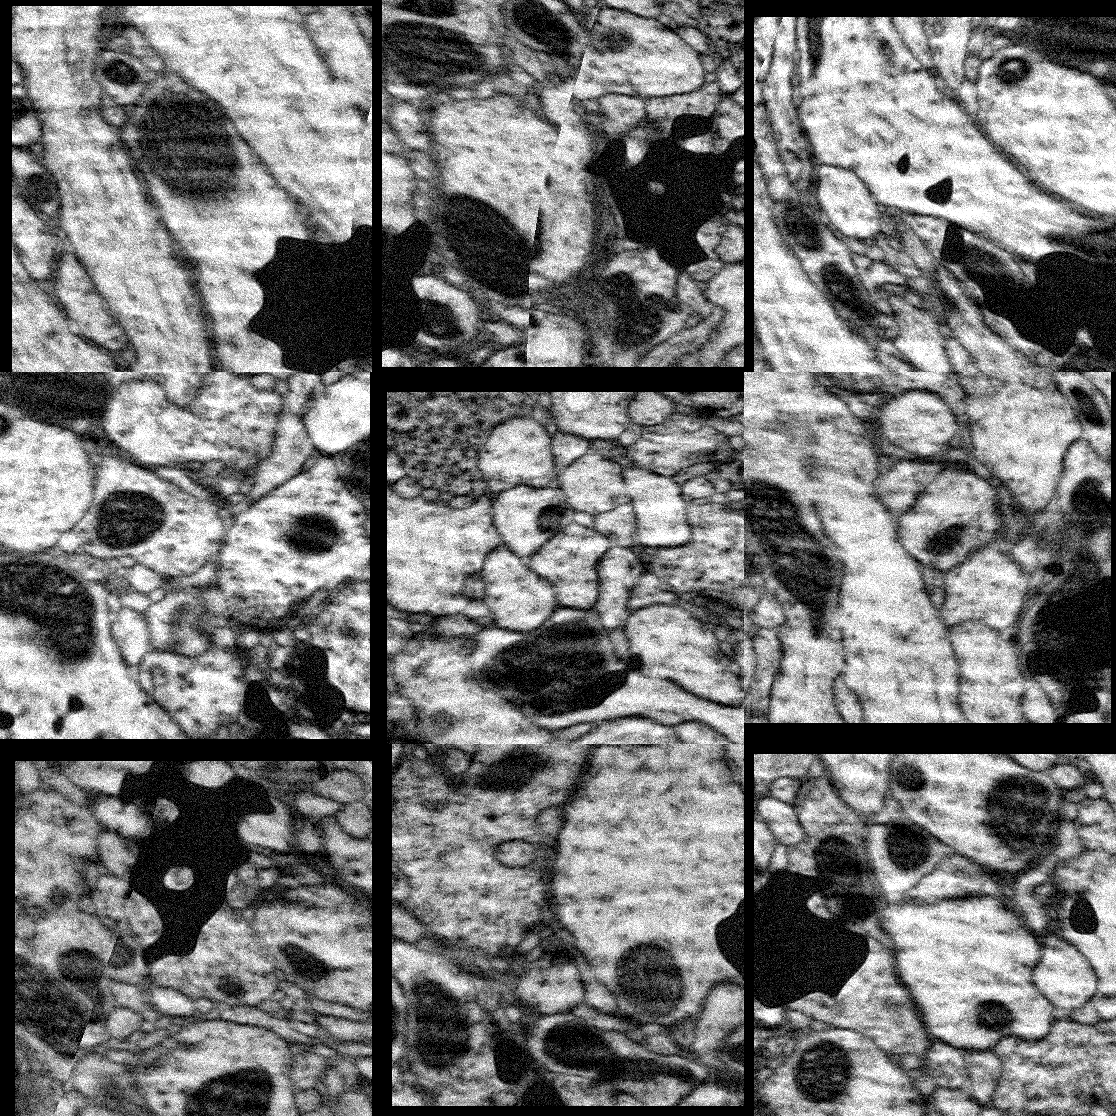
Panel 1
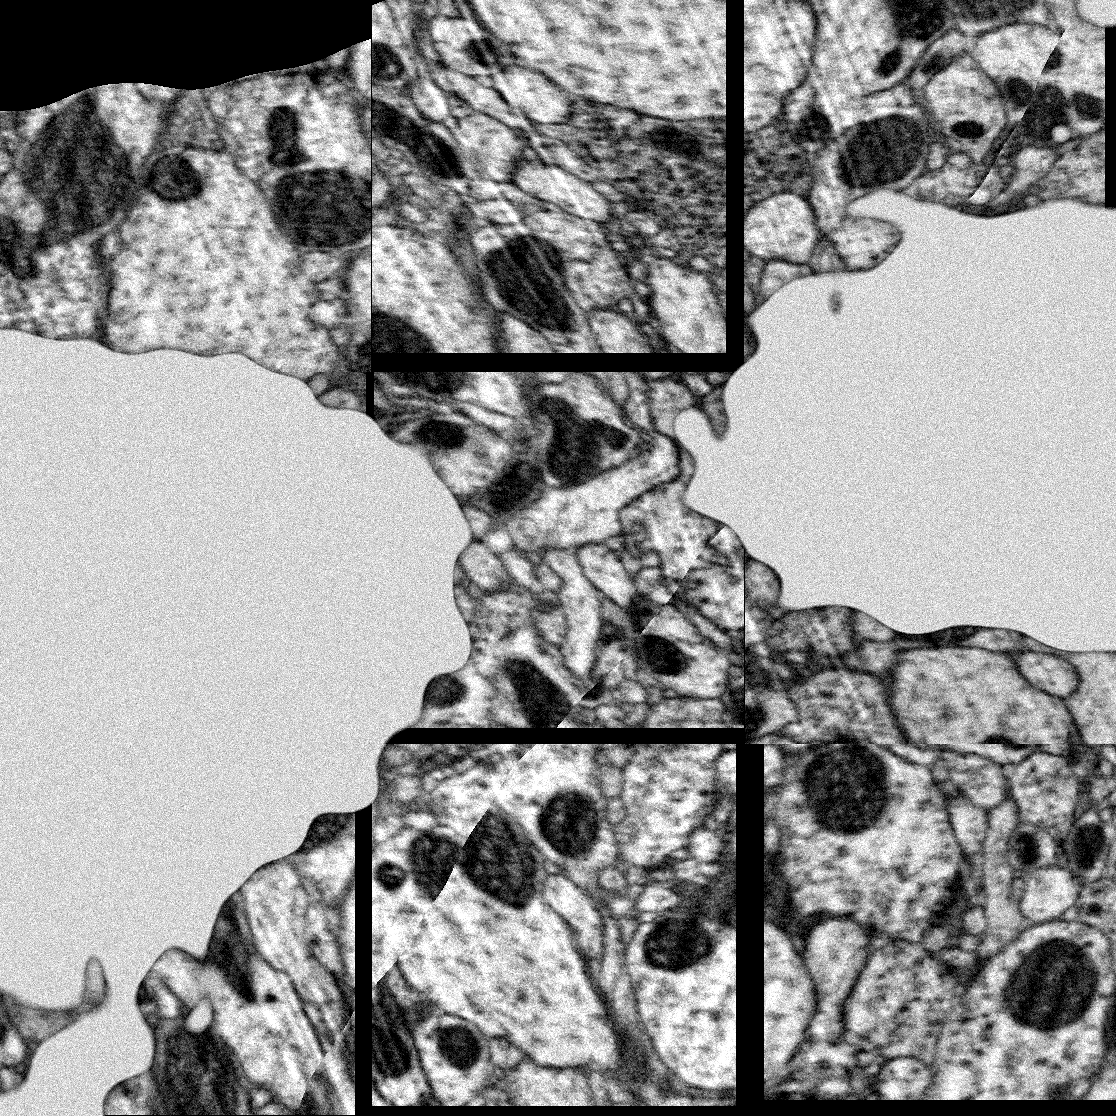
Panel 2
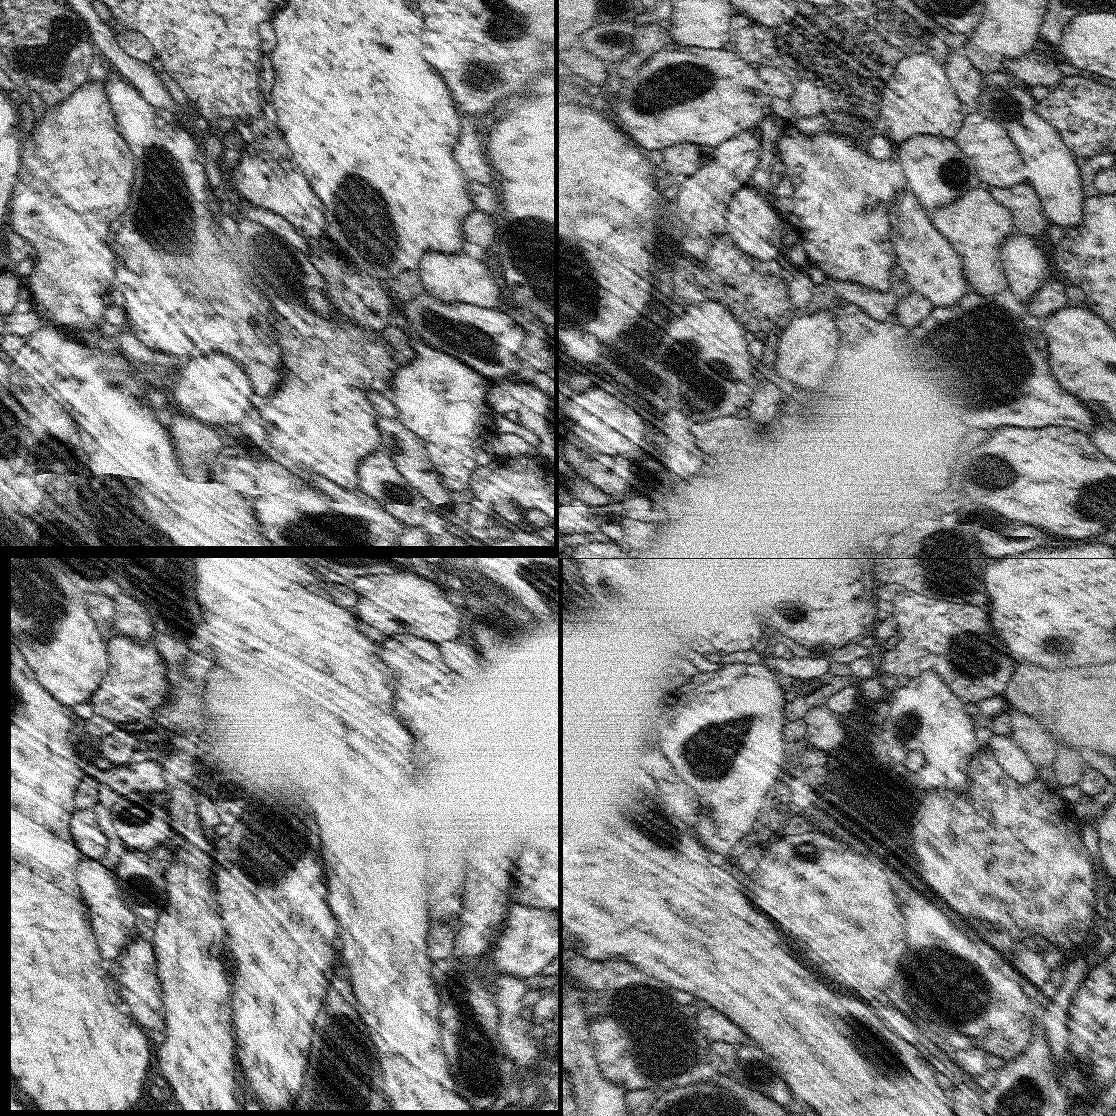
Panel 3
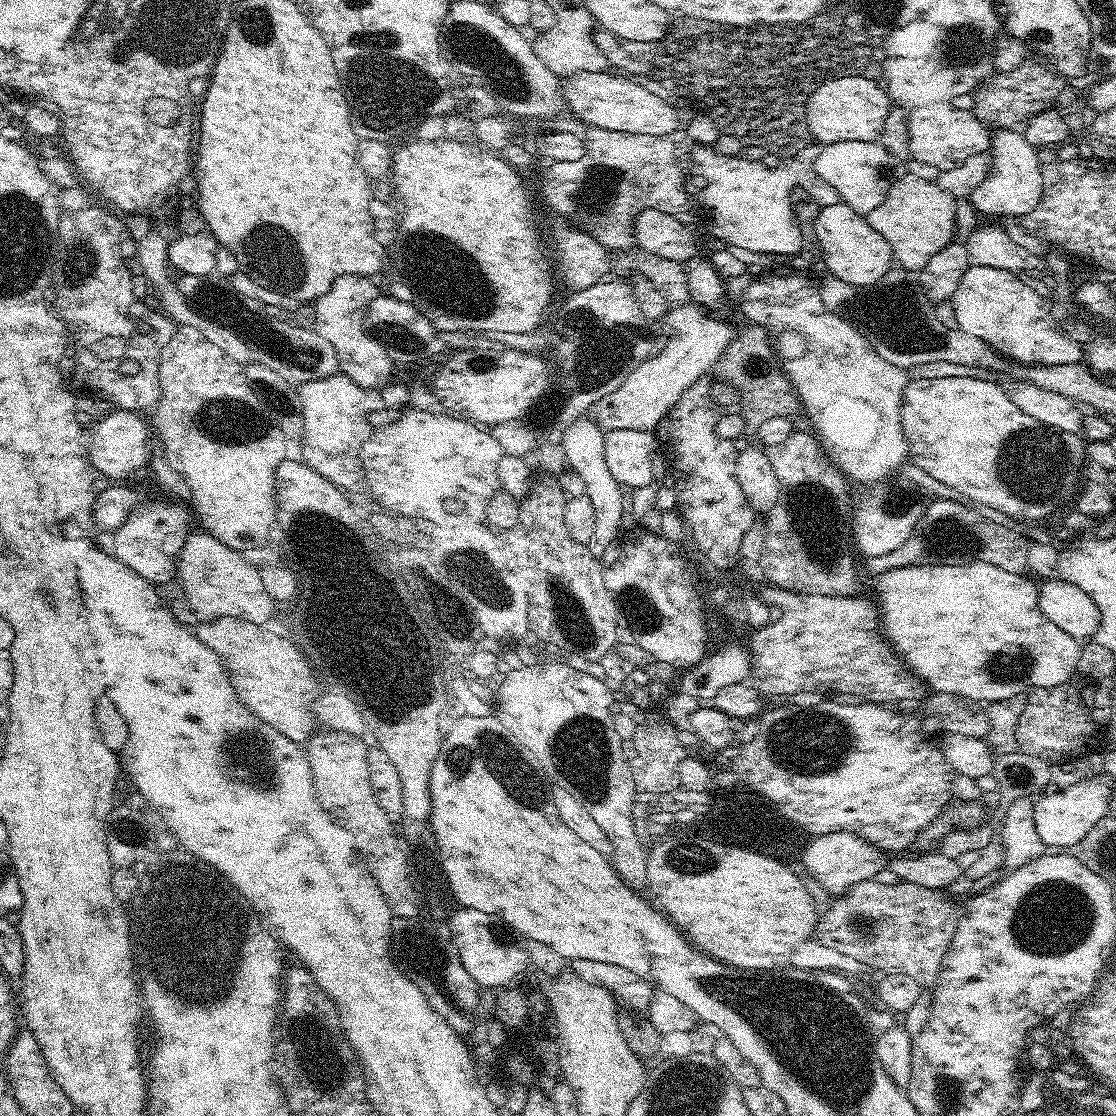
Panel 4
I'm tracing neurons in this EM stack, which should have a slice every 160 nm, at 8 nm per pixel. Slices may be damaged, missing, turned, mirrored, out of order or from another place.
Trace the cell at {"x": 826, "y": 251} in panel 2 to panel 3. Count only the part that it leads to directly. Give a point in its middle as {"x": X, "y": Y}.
{"x": 969, "y": 86}

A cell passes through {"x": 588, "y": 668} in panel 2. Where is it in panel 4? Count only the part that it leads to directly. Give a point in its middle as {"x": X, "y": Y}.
{"x": 584, "y": 444}

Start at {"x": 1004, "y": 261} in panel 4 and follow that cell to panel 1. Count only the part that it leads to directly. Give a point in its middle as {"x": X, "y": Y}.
{"x": 651, "y": 590}

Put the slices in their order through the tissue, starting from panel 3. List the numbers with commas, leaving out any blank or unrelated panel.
3, 1, 4, 2

